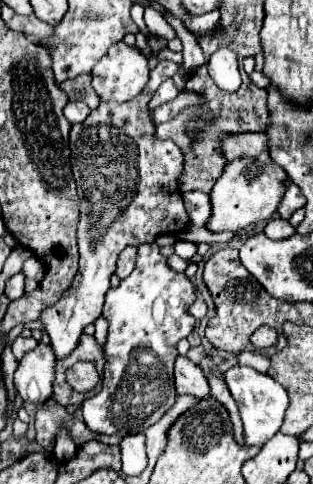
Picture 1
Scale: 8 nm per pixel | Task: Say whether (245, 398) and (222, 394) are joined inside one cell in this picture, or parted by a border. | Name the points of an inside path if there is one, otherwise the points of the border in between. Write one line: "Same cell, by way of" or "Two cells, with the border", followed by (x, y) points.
Two cells, with the border (224, 379), (230, 389), (230, 394), (234, 397), (239, 408), (240, 418), (244, 427), (245, 445)

